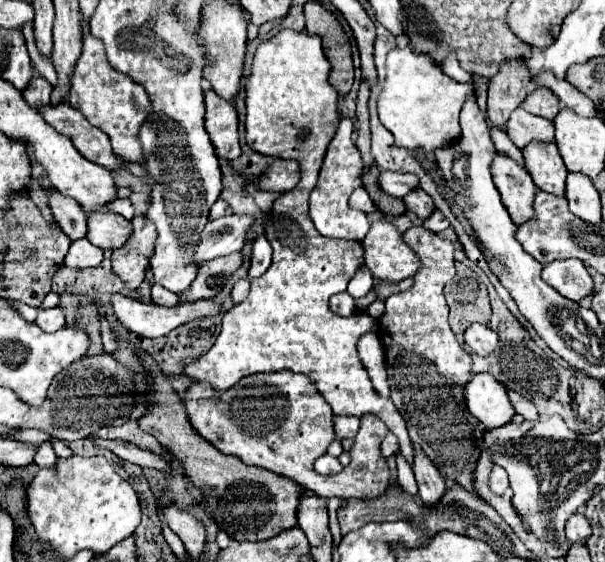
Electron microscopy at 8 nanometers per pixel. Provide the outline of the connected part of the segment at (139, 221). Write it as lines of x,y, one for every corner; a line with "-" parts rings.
134,215
132,225
134,233
130,241
112,253
112,267
130,289
136,289
144,281
144,275
150,267
148,257
154,253
156,229
150,225
150,221
146,221
144,215

